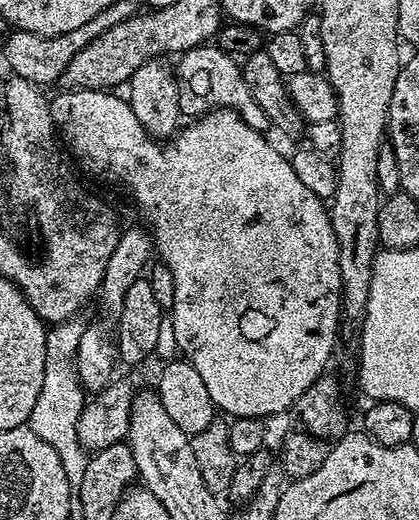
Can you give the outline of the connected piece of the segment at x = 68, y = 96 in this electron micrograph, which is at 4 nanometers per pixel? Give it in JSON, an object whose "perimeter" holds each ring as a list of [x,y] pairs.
{"perimeter":[[[77,88],[60,91],[60,96],[52,95],[51,113],[53,122],[70,155],[81,165],[84,173],[92,172],[111,184],[120,184],[131,191],[133,199],[139,203],[143,211],[146,227],[153,241],[154,251],[158,259],[173,270],[175,283],[175,344],[180,348],[182,359],[187,360],[201,374],[205,387],[209,390],[209,398],[213,398],[216,409],[220,413],[228,412],[228,417],[257,416],[268,418],[278,412],[286,413],[301,394],[328,371],[327,363],[331,360],[331,351],[335,348],[335,335],[339,332],[339,316],[341,317],[341,297],[343,295],[343,279],[339,265],[339,247],[337,234],[331,225],[331,213],[328,205],[313,190],[308,190],[301,183],[301,178],[293,174],[293,166],[286,155],[282,156],[266,139],[264,133],[253,130],[240,118],[236,112],[220,110],[208,112],[206,116],[198,117],[194,122],[182,129],[174,138],[166,143],[150,136],[141,122],[137,122],[137,114],[133,114],[130,103],[123,100],[111,90],[96,90],[93,88]]]}

